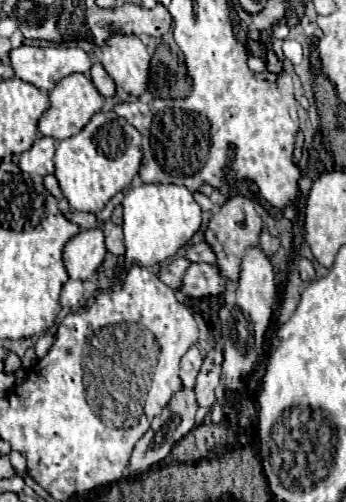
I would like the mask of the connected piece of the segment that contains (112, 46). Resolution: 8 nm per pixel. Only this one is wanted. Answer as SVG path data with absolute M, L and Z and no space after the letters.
M110 36L104 46L96 48L94 54L116 86L134 96L140 96L146 90L150 54L138 36Z

